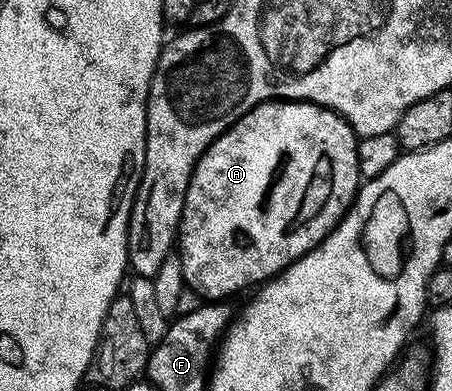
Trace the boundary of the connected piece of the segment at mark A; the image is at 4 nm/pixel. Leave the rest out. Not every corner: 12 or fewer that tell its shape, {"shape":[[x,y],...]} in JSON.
{"shape":[[309,101],[254,105],[199,157],[183,284],[262,286],[360,188],[357,135]]}

